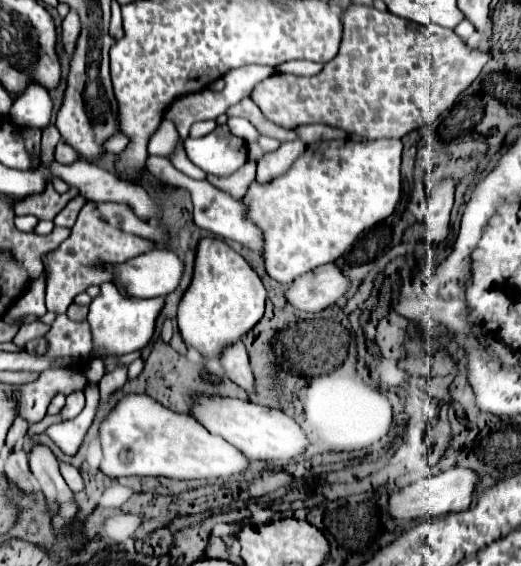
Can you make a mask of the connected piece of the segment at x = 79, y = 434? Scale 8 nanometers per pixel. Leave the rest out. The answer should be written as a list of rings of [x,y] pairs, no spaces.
[[[87,385],[85,387],[85,395],[87,395],[87,405],[81,411],[79,417],[67,421],[67,423],[59,423],[59,425],[51,425],[47,429],[47,435],[61,447],[61,451],[65,451],[67,455],[75,455],[93,417],[95,417],[95,409],[97,409],[97,401],[99,401],[99,387],[97,385]]]

